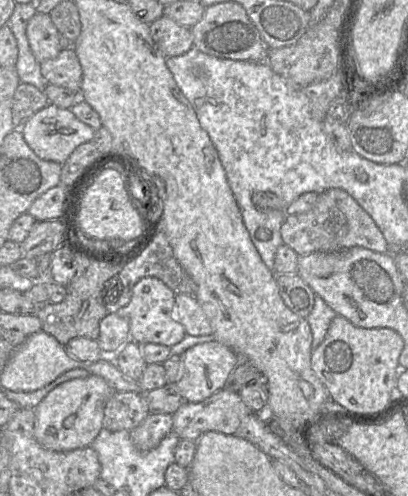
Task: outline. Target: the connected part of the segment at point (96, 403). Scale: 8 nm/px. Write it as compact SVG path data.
M91 374L56 386L34 409L34 436L37 442L53 451L90 446L103 428L104 409L114 392L105 379Z

